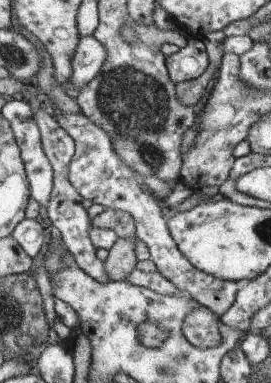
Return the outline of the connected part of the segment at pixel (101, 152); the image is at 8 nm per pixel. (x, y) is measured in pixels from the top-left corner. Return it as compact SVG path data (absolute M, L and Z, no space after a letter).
M84 114L56 116L58 124L73 138L75 153L69 164L69 179L76 190L93 203L106 209L128 213L135 222L135 236L148 246L149 259L170 282L186 292L198 304L209 308L219 317L230 310L238 292L236 281L227 281L196 268L180 252L167 227L165 208L130 167L127 167L113 149L113 142L105 130L96 126Z

